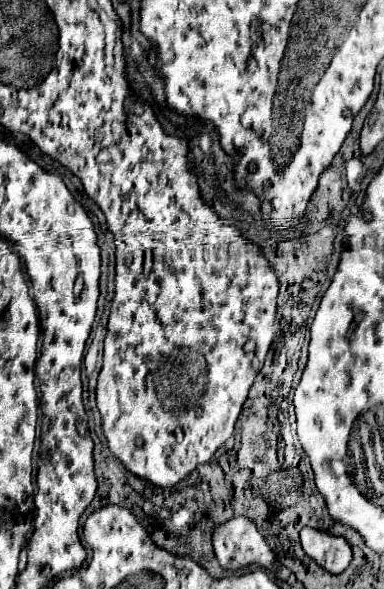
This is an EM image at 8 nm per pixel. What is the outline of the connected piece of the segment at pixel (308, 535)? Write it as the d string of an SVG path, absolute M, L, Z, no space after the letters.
M304 527L300 531L300 541L306 555L330 573L342 573L352 559L352 547L348 539L336 537L328 531Z

